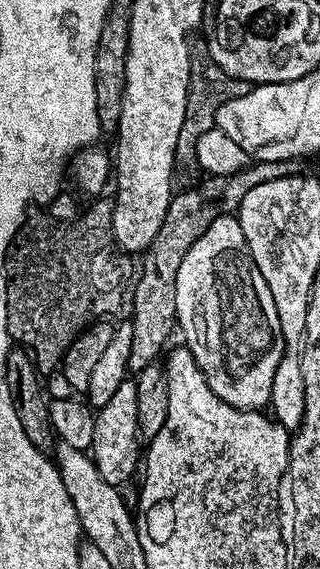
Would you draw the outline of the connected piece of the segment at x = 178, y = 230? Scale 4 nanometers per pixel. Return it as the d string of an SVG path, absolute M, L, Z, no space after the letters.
M258 160L250 163L235 174L222 176L206 175L205 180L198 182L194 188L186 192L178 191L167 206L167 214L163 218L163 226L159 226L159 234L143 253L142 274L138 284L134 286L133 311L131 321L134 334L129 355L129 372L142 372L148 364L158 359L161 347L169 340L169 335L178 327L175 310L175 278L179 278L179 266L183 258L187 258L187 250L199 242L199 238L215 222L215 218L236 213L240 209L243 198L247 198L247 190L255 190L263 182L275 182L275 178L302 175L301 160Z

